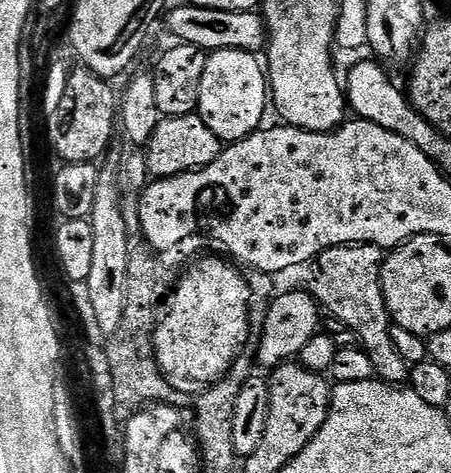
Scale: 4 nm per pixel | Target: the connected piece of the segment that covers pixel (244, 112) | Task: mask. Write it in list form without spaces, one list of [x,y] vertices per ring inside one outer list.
[[[238,49],[215,51],[207,56],[196,114],[222,143],[241,141],[262,128],[264,121],[261,120],[265,117],[265,108],[270,108],[271,94],[266,66],[257,60],[258,54]]]

